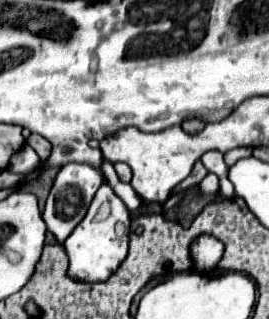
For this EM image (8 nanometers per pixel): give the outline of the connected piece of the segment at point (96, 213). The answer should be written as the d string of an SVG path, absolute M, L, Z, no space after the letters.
M108 183L98 191L102 195L102 209L88 209L86 217L76 225L72 235L64 241L68 259L70 259L70 277L76 281L98 283L106 281L126 259L128 253L128 229L130 229L130 211L122 199L114 195Z

